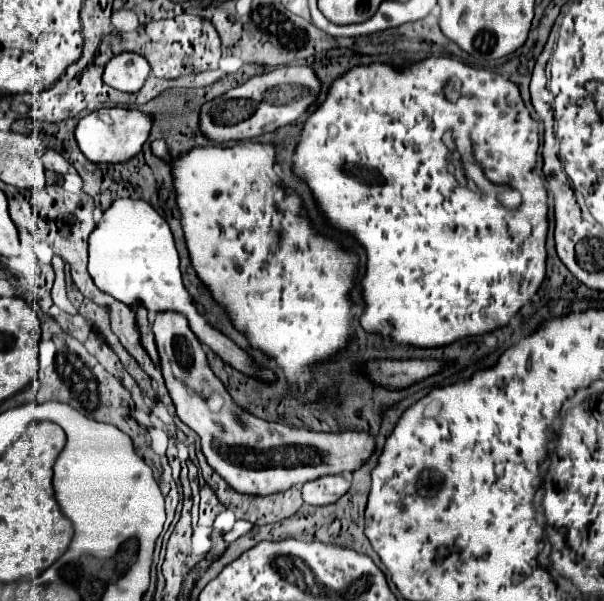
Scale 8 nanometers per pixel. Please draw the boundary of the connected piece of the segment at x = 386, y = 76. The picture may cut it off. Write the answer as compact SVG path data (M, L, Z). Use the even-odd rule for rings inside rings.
M430 57L420 63L408 65L402 71L392 69L390 65L384 65L384 63L374 63L368 67L362 65L362 67L350 69L348 73L344 73L342 77L338 77L334 81L326 101L318 107L318 111L314 115L308 117L308 121L302 127L298 147L296 147L294 171L312 189L324 217L340 231L348 231L350 235L354 235L364 245L364 249L368 253L368 271L366 271L366 277L360 281L364 287L364 301L366 301L366 311L360 317L360 323L364 329L378 329L378 327L384 327L386 323L390 323L394 327L392 339L396 343L408 343L408 345L416 345L416 347L440 347L440 345L448 345L460 337L480 335L480 333L486 333L486 331L506 325L510 321L510 317L538 291L538 287L544 281L544 273L546 273L546 247L544 245L546 245L546 233L548 233L548 219L546 219L548 195L542 187L540 177L532 171L536 165L536 153L538 153L538 145L540 145L536 131L538 131L538 123L530 117L528 109L524 107L524 103L520 99L520 91L512 81L486 69L476 69L460 63L460 60L454 57ZM450 79L460 81L462 99L456 99L456 101L446 99L444 89L446 89L446 83L450 83ZM448 129L452 131L452 139L456 143L456 151L460 153L466 177L470 181L474 181L480 191L486 191L486 195L494 193L494 197L496 197L496 191L492 191L492 189L512 187L522 193L522 205L516 213L508 213L506 209L500 207L500 203L496 199L486 199L484 193L478 193L478 197L464 197L464 187L460 187L456 177L450 171L446 171L448 163L446 163L446 145L442 141L442 135Z

